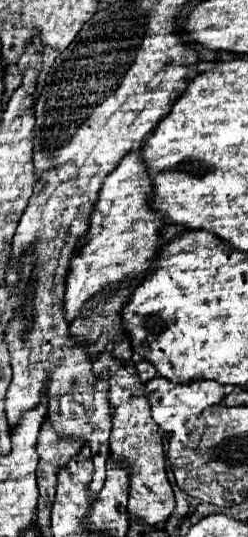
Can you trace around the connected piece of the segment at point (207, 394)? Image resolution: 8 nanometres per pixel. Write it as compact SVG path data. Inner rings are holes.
M154 377L152 381L148 381L144 385L144 393L152 405L152 417L154 421L166 431L166 433L174 433L176 427L182 427L190 417L198 417L204 409L218 405L226 393L224 393L224 385L216 383L216 381L194 381L194 383L172 383L164 377Z

